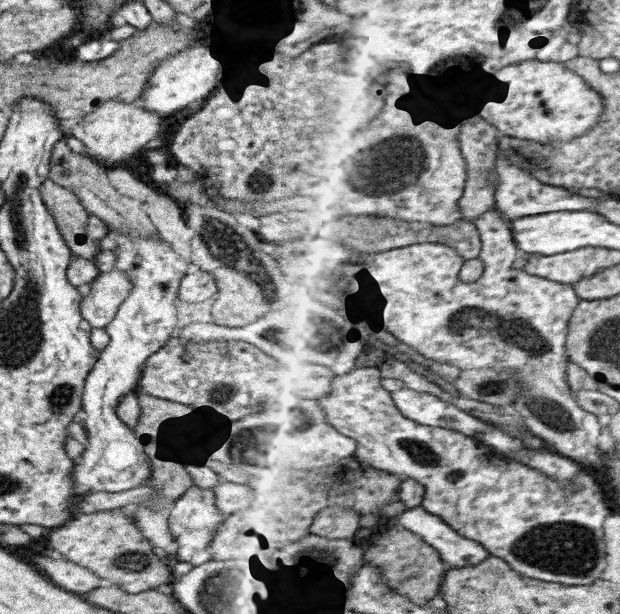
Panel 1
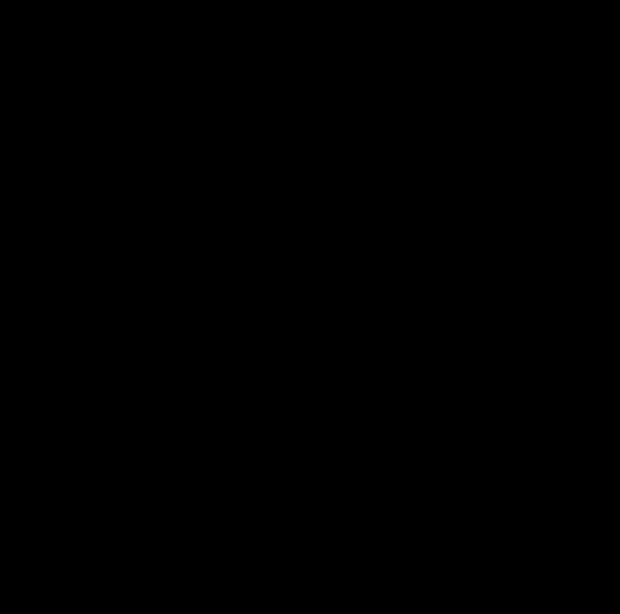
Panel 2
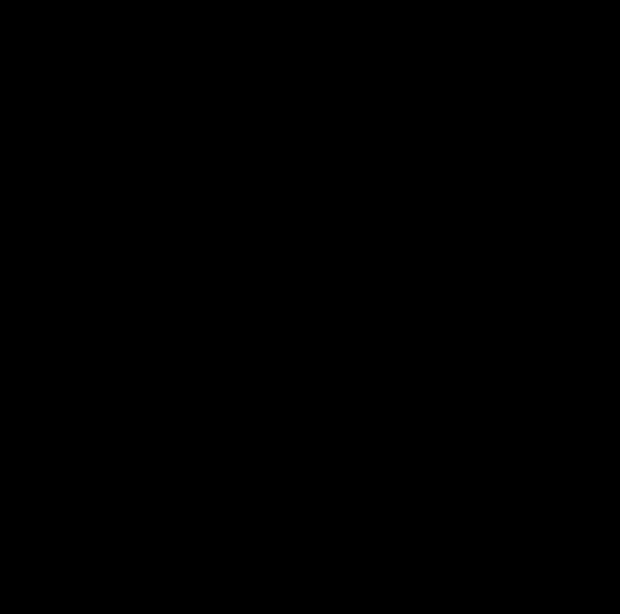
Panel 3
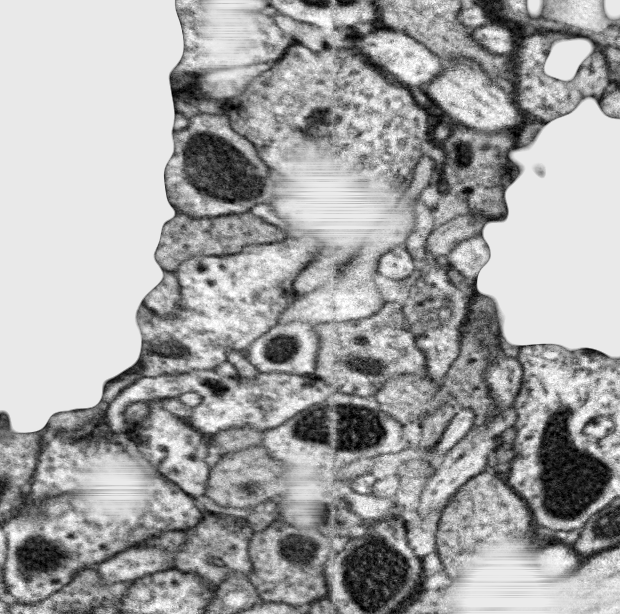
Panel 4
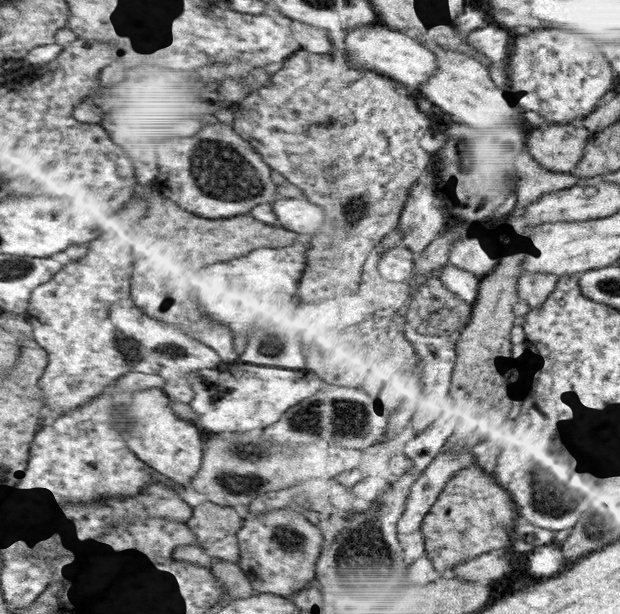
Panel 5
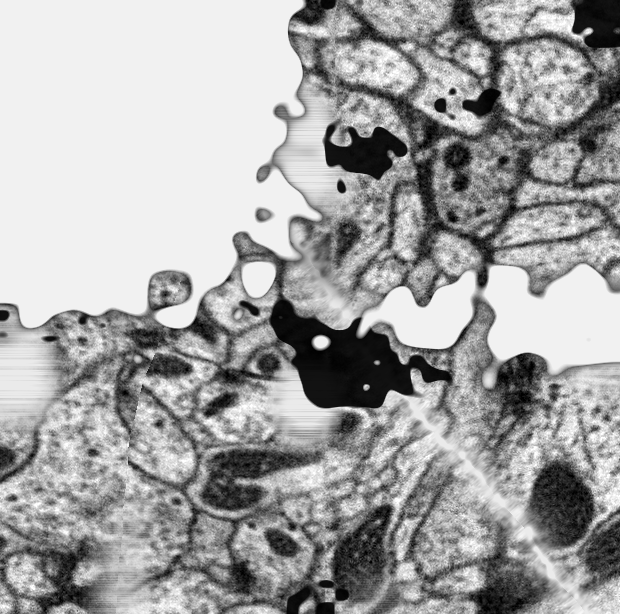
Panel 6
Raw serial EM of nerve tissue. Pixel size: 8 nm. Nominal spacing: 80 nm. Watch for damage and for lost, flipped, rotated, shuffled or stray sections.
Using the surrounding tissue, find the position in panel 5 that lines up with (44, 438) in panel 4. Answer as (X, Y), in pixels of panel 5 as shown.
(38, 434)

